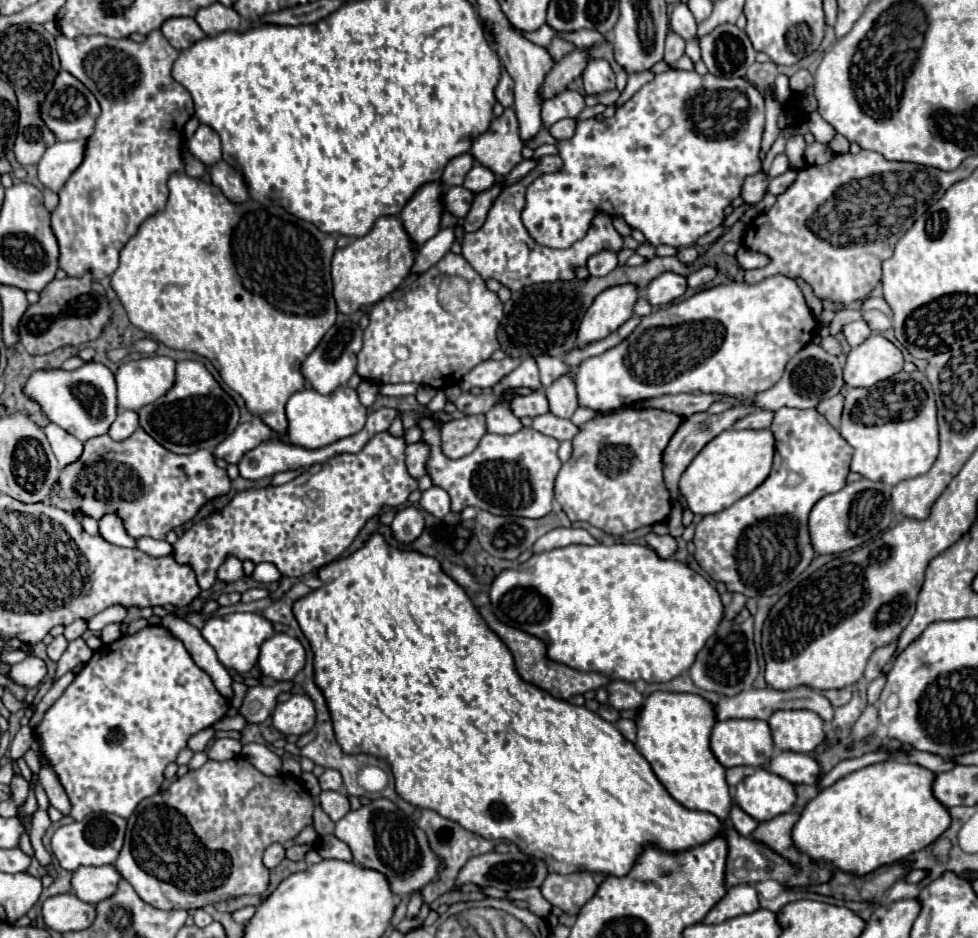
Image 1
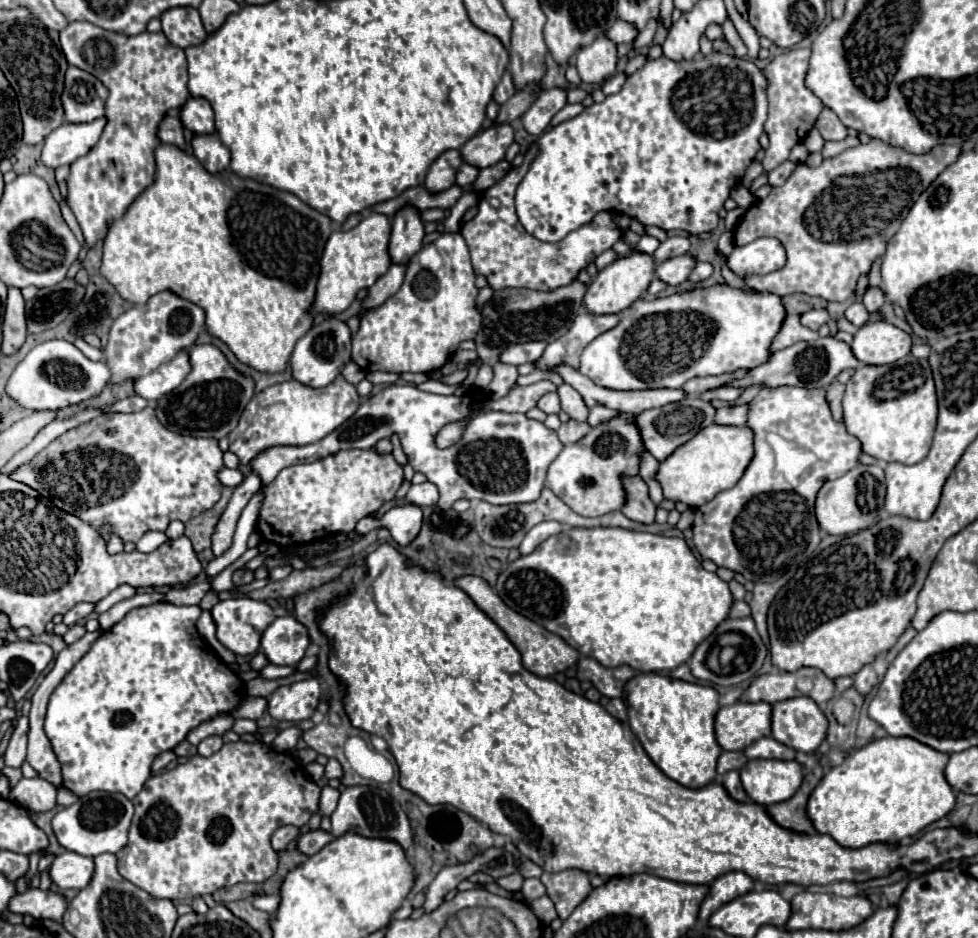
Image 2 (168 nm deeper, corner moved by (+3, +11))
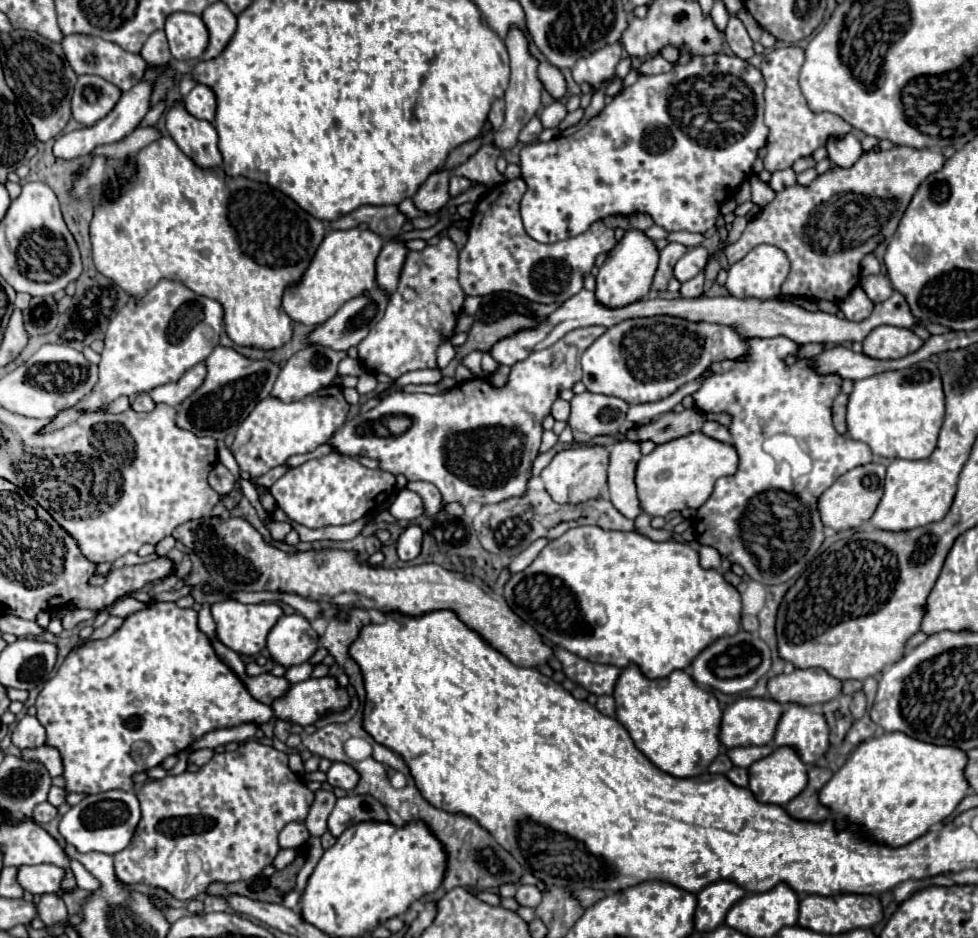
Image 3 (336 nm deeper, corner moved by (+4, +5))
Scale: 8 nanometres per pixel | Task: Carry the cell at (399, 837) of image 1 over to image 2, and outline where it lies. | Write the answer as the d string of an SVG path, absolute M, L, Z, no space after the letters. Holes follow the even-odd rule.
M350 786L344 788L338 808L330 816L332 820L332 834L336 838L354 832L364 838L380 838L380 840L394 840L402 846L402 850L408 850L414 842L414 832L408 822L406 812L400 808L400 804L382 788L378 786Z

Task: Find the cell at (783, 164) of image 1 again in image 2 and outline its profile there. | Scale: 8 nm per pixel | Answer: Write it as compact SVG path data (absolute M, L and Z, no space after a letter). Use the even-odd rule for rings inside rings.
M798 48L780 54L778 58L770 60L768 66L764 68L764 76L768 80L768 102L770 102L768 120L764 126L766 134L770 136L770 146L762 160L766 172L774 170L788 158L792 146L806 138L806 134L814 126L814 120L818 118L818 112L824 108L824 104L804 84L808 72L808 60L810 60L810 48Z

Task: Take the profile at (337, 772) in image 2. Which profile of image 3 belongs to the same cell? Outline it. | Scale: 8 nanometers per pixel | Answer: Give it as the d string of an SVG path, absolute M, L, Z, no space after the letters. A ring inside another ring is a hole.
M335 762L329 772L327 772L327 782L335 788L343 788L343 790L353 790L359 782L359 774L353 766L345 764L345 762Z

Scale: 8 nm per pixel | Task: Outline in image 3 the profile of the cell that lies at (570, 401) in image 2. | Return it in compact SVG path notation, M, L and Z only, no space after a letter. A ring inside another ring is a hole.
M583 392L571 400L571 418L575 442L587 444L597 436L613 436L627 428L629 404L615 396Z

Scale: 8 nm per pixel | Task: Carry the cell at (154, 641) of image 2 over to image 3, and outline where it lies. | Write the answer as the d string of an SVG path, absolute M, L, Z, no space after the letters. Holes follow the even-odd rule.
M159 602L155 606L147 606L147 608L131 614L129 618L125 618L123 626L115 634L111 634L109 638L81 642L75 650L69 652L69 656L61 664L59 672L39 692L35 706L37 706L37 718L47 730L47 744L57 748L63 756L63 764L65 764L63 776L67 778L67 790L69 792L85 792L85 794L99 794L99 792L107 792L107 790L115 790L115 788L131 790L133 788L131 776L135 772L145 772L153 766L159 766L167 756L179 754L181 750L189 748L195 740L199 740L207 732L217 730L217 728L231 728L231 726L239 726L239 724L249 724L249 722L261 726L273 718L273 708L255 700L245 690L245 686L237 678L237 674L233 674L233 670L229 670L229 666L225 666L217 658L217 654L211 646L211 640L197 626L197 612L193 608L183 610L183 608L175 606L175 602Z

